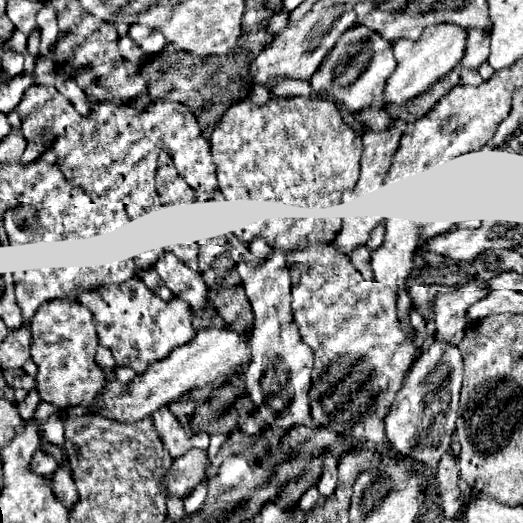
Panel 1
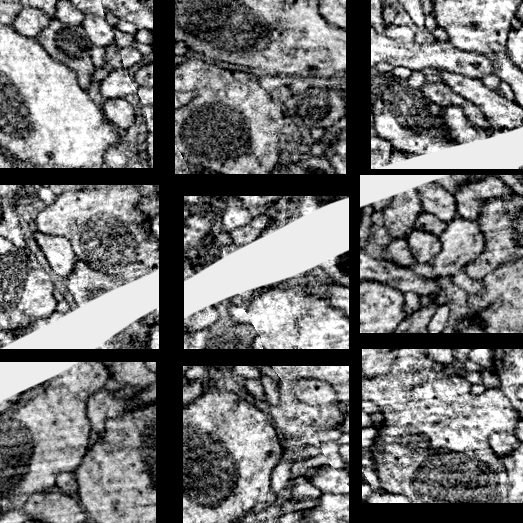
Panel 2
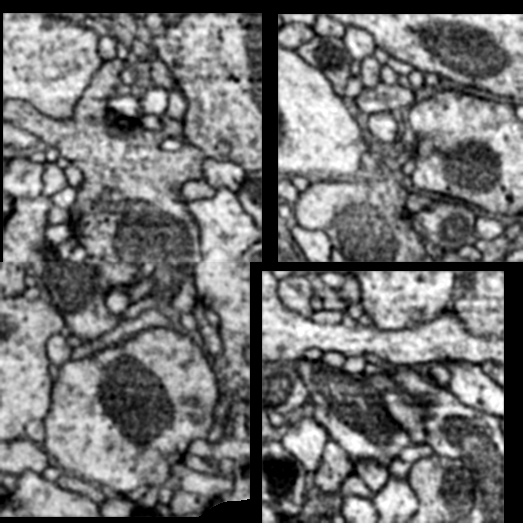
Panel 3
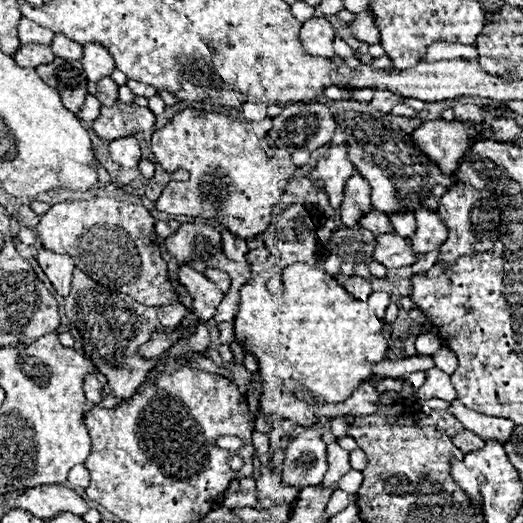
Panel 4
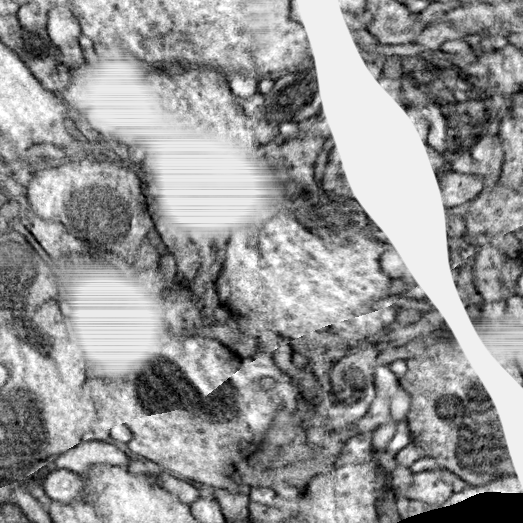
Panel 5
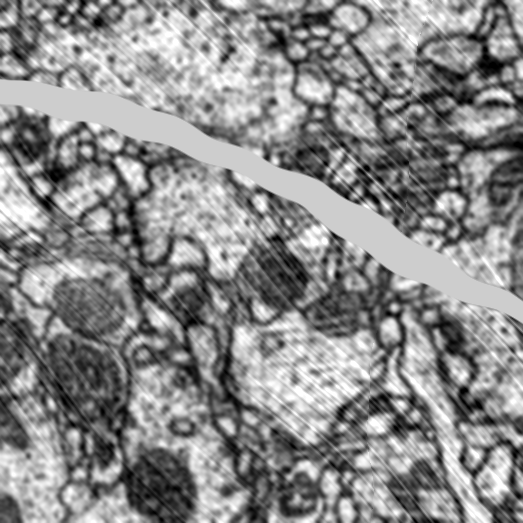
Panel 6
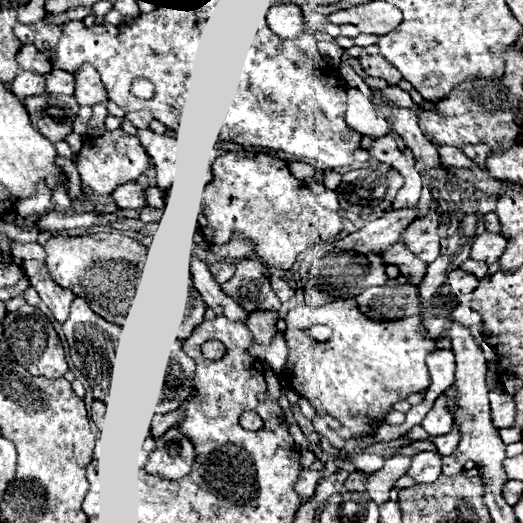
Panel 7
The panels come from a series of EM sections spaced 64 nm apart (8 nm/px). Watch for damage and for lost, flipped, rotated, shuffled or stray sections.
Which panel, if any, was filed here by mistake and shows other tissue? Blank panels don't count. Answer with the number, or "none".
1

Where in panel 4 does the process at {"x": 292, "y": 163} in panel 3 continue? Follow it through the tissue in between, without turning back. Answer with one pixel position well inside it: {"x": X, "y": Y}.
{"x": 35, "y": 144}

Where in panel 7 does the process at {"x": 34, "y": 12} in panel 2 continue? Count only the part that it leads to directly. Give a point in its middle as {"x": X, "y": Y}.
{"x": 26, "y": 85}

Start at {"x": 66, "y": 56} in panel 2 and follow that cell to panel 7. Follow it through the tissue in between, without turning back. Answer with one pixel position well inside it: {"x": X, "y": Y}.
{"x": 53, "y": 116}

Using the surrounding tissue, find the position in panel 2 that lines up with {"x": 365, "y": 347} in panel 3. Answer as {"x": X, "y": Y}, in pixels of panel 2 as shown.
{"x": 435, "y": 62}

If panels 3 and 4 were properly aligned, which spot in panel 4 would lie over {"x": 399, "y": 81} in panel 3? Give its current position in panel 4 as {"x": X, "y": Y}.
{"x": 141, "y": 106}

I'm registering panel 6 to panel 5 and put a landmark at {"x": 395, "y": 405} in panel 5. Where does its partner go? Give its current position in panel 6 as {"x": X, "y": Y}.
{"x": 344, "y": 516}

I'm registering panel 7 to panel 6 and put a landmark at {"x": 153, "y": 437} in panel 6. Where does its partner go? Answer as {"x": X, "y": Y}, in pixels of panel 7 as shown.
{"x": 224, "y": 429}

